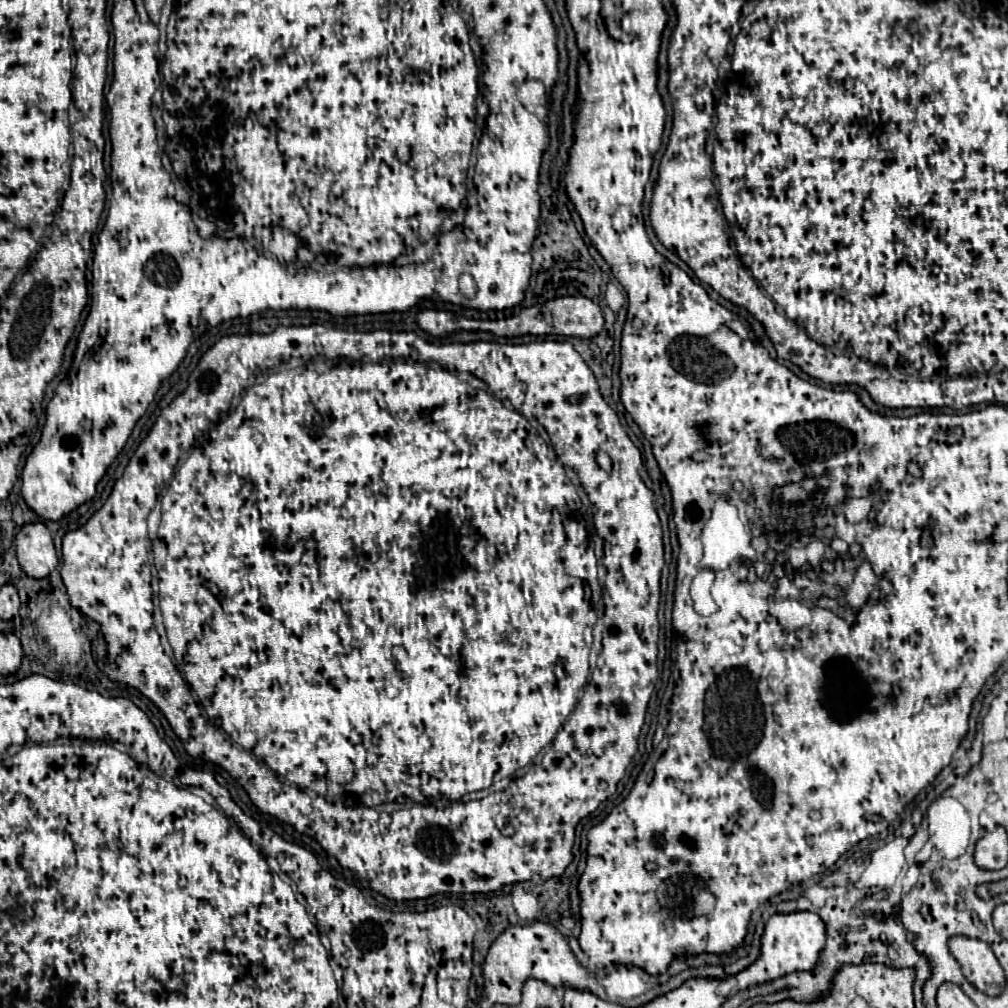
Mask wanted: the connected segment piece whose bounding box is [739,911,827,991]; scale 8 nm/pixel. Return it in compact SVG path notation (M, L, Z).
M797 911L797 913L789 913L789 915L773 915L767 921L763 937L761 937L759 959L753 965L749 965L745 971L739 973L739 991L747 989L751 985L773 981L787 973L815 969L815 965L819 961L819 953L825 947L825 937L827 937L825 923L815 913Z

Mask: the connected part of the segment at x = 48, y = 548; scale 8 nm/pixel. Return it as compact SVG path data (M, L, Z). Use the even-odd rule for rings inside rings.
M29 523L17 533L17 559L33 579L45 579L57 567L57 553L49 529L43 523Z

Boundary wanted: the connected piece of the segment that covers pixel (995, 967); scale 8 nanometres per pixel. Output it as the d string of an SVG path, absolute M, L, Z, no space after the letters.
M953 937L949 941L949 949L957 959L957 963L961 965L967 981L973 983L981 993L989 997L997 997L1003 993L1007 985L1005 973L993 949L985 941L969 937Z

